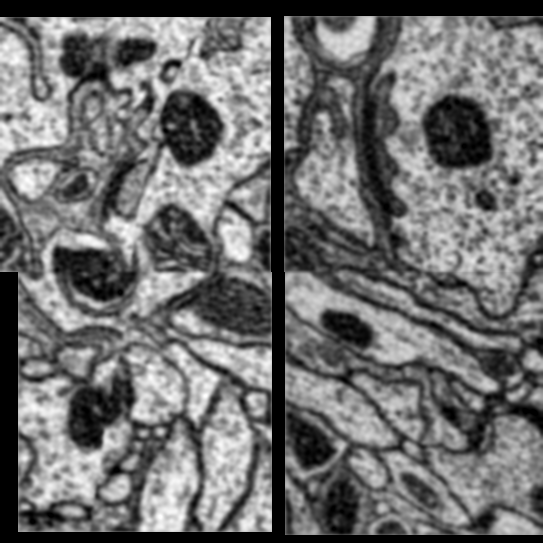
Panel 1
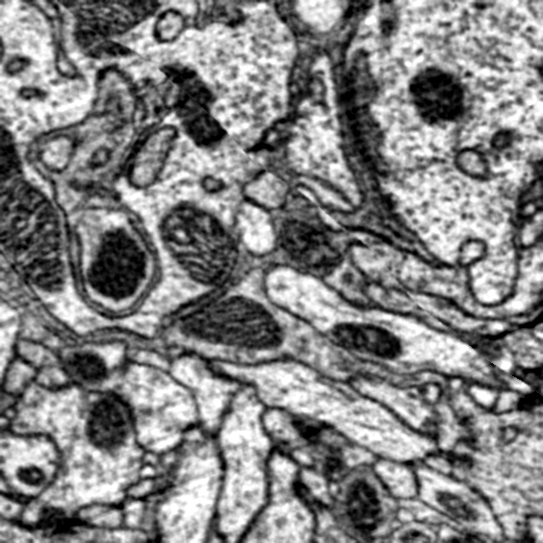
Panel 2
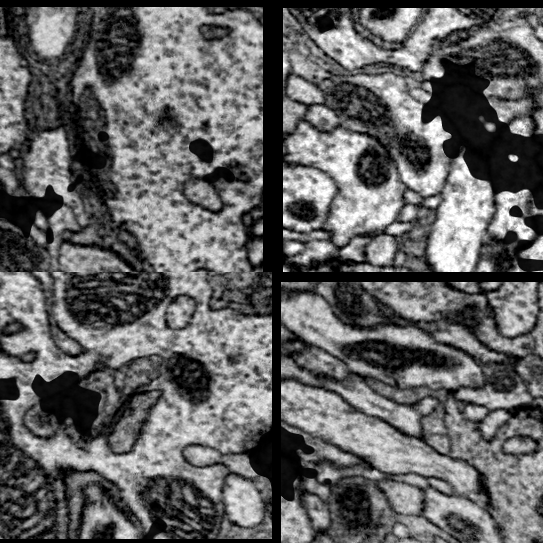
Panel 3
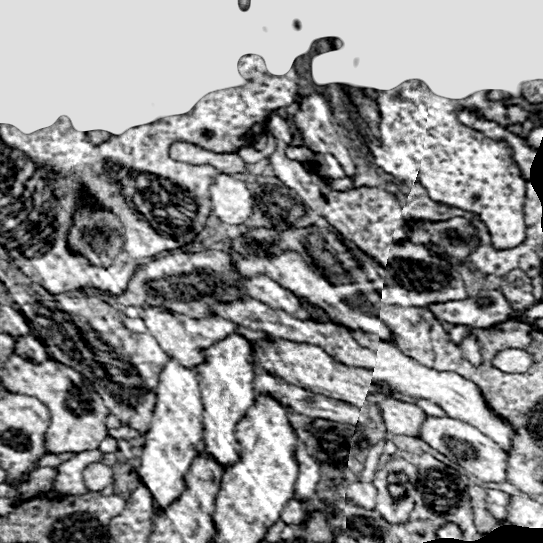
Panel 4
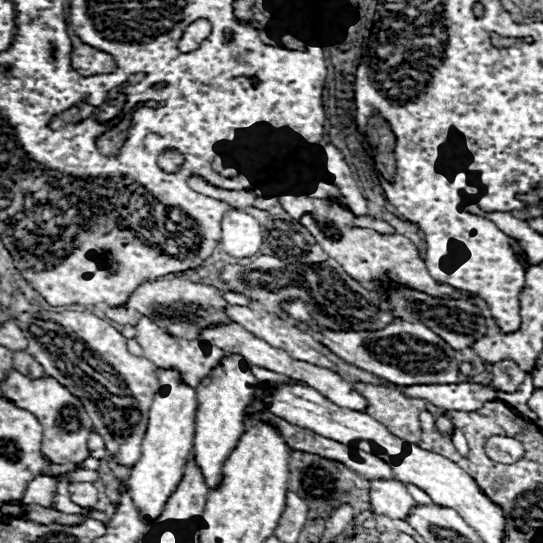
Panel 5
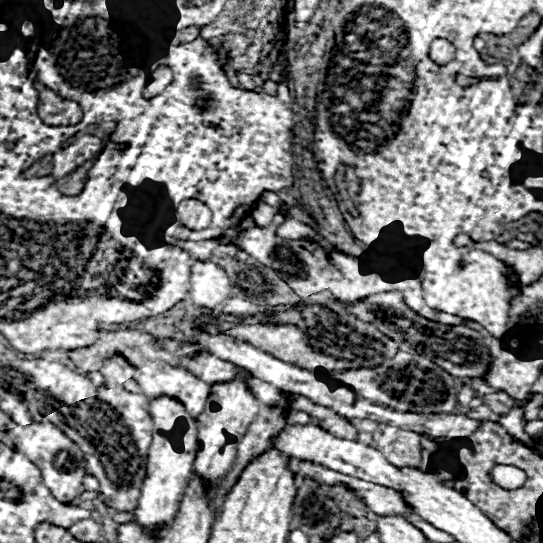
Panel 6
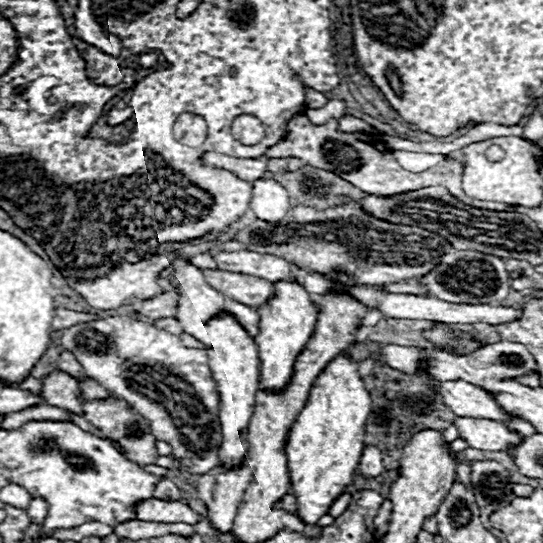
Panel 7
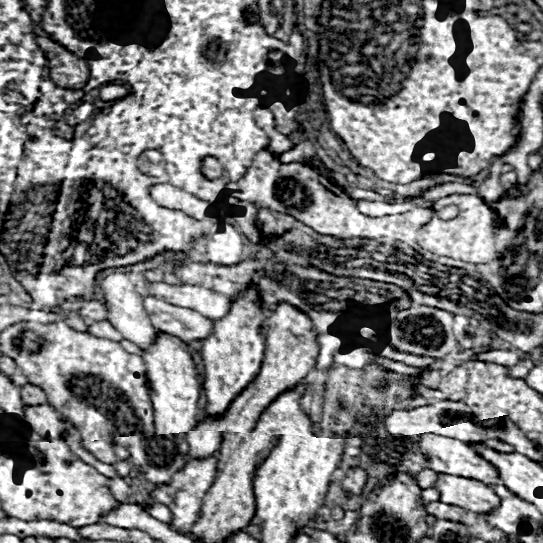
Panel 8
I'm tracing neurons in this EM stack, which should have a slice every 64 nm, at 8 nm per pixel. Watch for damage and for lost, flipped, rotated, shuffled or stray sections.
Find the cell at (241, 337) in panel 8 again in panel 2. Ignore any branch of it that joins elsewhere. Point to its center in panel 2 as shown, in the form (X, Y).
(245, 445)

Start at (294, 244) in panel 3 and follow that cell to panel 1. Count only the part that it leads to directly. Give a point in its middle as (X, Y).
(74, 428)

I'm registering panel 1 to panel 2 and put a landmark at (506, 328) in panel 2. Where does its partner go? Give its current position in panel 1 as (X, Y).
(514, 345)

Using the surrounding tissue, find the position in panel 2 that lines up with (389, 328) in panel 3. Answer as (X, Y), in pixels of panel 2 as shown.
(393, 315)

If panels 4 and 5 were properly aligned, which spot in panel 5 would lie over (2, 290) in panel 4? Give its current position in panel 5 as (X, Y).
(5, 300)

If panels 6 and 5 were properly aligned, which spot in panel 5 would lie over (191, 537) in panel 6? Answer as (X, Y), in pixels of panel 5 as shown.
(190, 501)

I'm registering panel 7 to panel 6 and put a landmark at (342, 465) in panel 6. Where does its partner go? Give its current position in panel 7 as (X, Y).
(407, 369)

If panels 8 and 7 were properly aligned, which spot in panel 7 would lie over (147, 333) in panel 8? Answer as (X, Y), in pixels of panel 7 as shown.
(199, 299)

